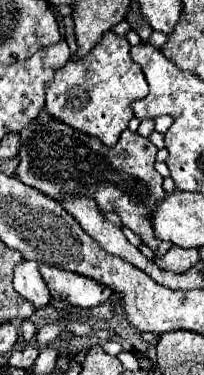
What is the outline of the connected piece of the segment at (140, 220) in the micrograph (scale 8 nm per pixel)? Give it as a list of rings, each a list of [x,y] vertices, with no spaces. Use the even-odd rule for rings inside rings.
[[[42,108],[38,118],[20,132],[20,164],[16,168],[16,178],[54,200],[70,196],[92,198],[102,214],[116,212],[124,226],[138,234],[156,256],[162,256],[168,248],[172,248],[172,244],[158,240],[152,228],[152,214],[166,198],[162,188],[164,178],[154,168],[156,152],[158,148],[148,138],[130,130],[124,130],[118,144],[108,148],[98,138],[74,130]]]

